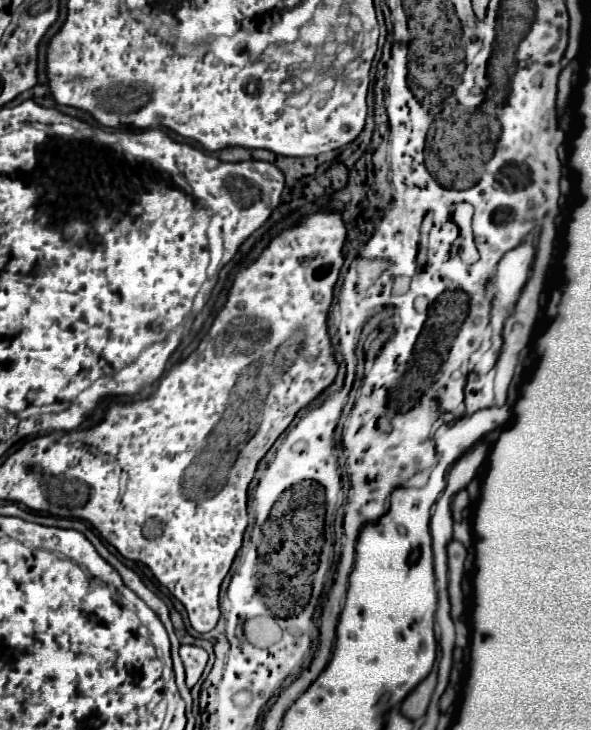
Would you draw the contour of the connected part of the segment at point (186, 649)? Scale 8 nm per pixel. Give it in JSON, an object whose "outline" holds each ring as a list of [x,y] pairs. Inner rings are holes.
{"outline":[[[186,644],[186,646],[180,646],[180,658],[182,658],[184,668],[186,668],[186,686],[192,688],[200,680],[204,668],[206,668],[208,652],[200,646]]]}

